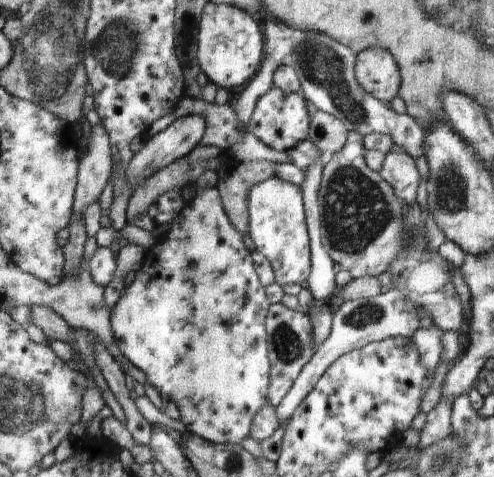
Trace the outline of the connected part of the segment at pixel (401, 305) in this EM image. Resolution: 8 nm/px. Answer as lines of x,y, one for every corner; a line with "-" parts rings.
393,287
388,292
370,299
355,299
345,301
333,314
331,334
328,339
315,351
312,359
304,366
296,381
292,384
288,394
275,409
279,427
290,419
296,408
306,399
314,389
324,372
340,356
355,349
363,348
375,341
382,341
391,337
412,337
420,328
420,321
416,315
416,308
412,304
404,303
404,296

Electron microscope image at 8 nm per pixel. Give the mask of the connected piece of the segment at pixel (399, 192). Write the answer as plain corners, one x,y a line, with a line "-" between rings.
389,152
385,155
380,176
392,186
395,196
406,205
417,202
420,174
413,157
406,152

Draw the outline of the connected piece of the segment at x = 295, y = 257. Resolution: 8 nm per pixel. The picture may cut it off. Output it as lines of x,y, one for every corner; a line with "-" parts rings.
273,176
250,188
246,204
249,213
247,234
254,241
256,251
270,261
275,282
281,287
304,284
311,272
311,251
301,186

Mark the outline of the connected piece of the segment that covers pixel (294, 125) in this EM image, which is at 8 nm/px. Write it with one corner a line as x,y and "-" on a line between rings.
273,86
258,100
249,121
248,131
264,142
265,146
286,153
296,149
300,142
307,139
311,119
313,118
307,110
307,101
304,96
297,93
285,94
280,88

